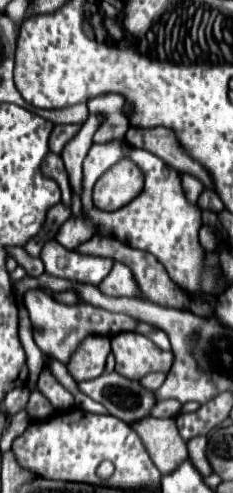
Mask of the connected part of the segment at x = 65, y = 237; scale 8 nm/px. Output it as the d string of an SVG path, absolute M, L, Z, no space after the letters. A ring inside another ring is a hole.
M114 139L108 143L94 143L84 159L84 183L82 183L82 205L88 219L70 217L56 233L56 241L68 249L76 249L84 241L88 241L96 231L104 231L108 235L114 235L116 239L122 239L130 247L142 249L146 253L152 253L168 271L170 279L182 287L188 295L200 293L198 287L198 263L202 263L204 249L198 243L198 229L202 227L202 211L192 205L184 191L180 175L166 165L162 159L152 155L150 151L136 149L126 143L126 139ZM122 159L130 159L136 163L144 173L144 189L142 193L132 199L128 205L120 207L118 211L100 211L92 203L92 187L100 175L104 175L112 165L116 165Z

